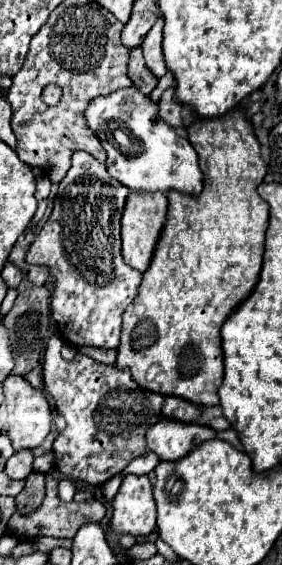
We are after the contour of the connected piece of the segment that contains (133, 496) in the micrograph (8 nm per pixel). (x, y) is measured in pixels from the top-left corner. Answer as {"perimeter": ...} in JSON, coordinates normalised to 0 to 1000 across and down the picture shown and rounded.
{"perimeter":[[[440,841],[397,883],[397,936],[411,943],[525,947],[553,933],[553,894],[518,841]]]}

